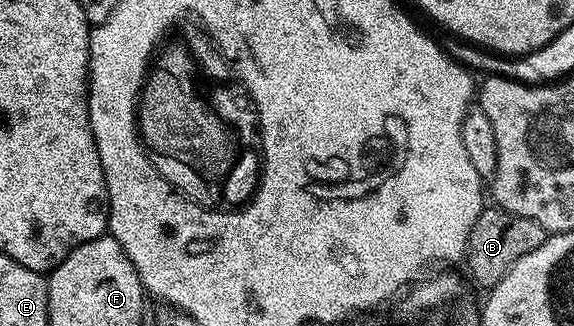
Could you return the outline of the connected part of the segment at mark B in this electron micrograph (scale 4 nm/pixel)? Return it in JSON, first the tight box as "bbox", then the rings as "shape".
{"bbox":[465,207,549,291],"shape":[[[498,207],[484,208],[483,213],[473,223],[473,231],[469,231],[469,243],[465,254],[465,266],[471,272],[471,277],[483,288],[489,291],[521,259],[521,255],[529,255],[529,251],[537,251],[541,243],[547,240],[549,234],[541,227],[541,223],[533,223],[533,219],[525,219],[521,215],[513,215]]]}

